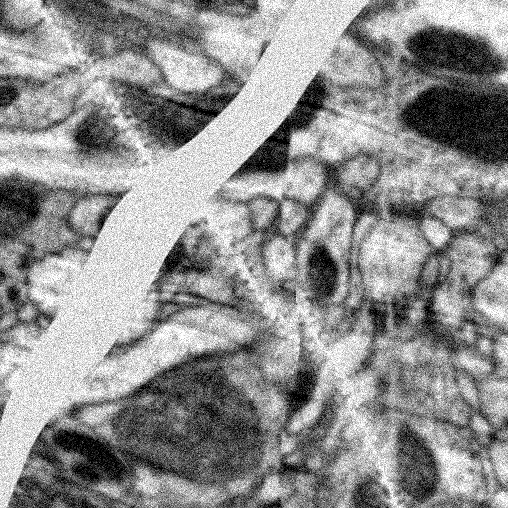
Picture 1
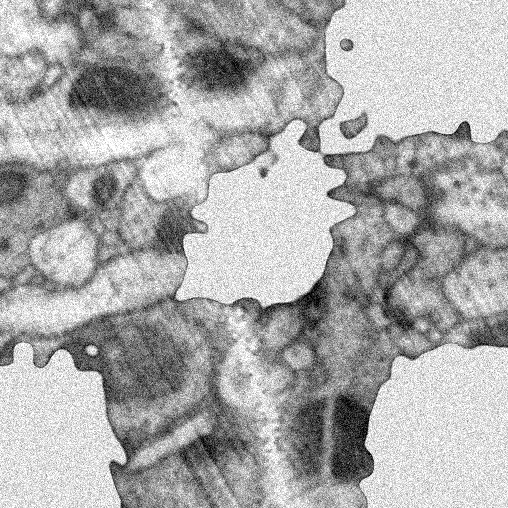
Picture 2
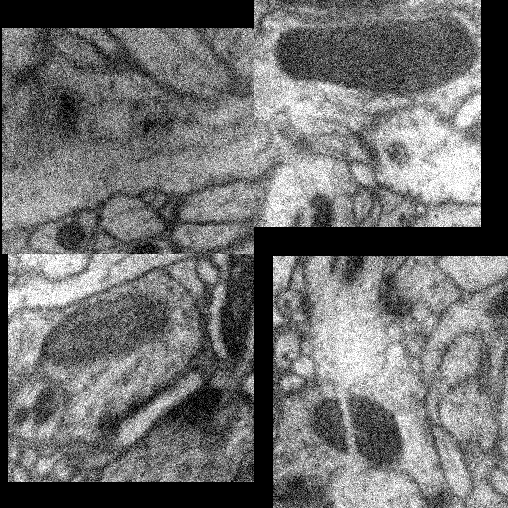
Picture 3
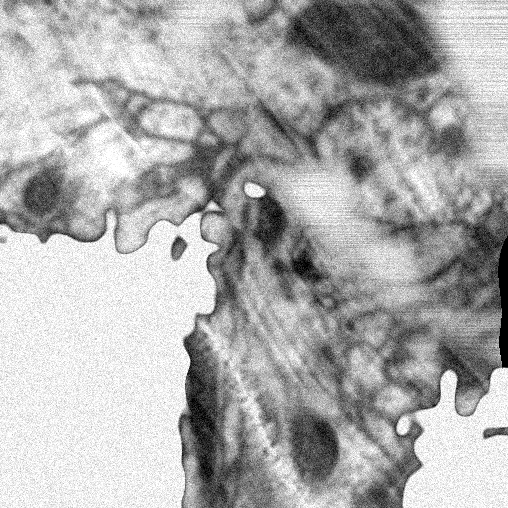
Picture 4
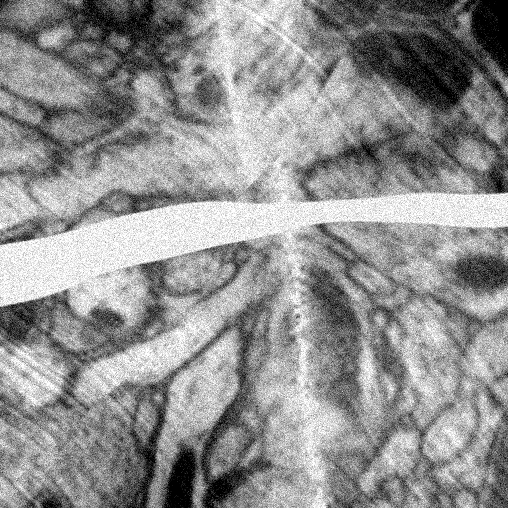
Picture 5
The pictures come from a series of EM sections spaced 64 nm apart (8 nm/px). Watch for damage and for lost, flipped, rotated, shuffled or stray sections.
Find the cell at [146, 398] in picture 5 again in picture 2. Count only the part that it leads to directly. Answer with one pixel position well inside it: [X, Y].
[202, 305]

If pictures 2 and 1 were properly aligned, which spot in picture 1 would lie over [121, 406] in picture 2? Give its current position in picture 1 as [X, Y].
[182, 477]

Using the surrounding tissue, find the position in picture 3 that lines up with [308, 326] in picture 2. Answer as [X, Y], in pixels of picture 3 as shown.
[310, 340]

